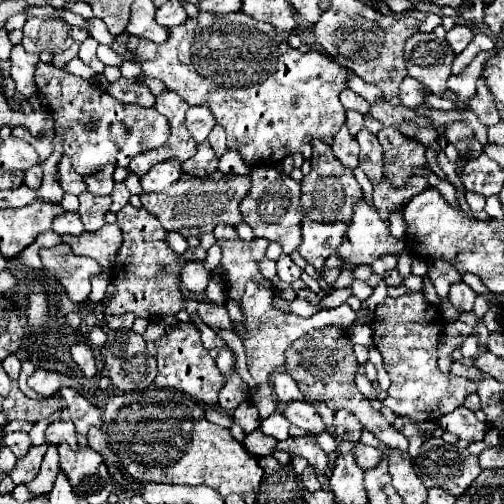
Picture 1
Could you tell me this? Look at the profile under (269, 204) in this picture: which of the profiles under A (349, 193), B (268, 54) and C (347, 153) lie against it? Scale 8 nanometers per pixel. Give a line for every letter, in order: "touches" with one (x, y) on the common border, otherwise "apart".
A: touches (300, 200)
B: touches (264, 165)
C: apart

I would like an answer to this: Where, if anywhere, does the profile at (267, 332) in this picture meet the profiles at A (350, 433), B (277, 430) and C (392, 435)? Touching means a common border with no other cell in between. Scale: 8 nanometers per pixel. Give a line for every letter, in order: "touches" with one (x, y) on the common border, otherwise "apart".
A: apart
B: touches (269, 415)
C: touches (309, 332)

